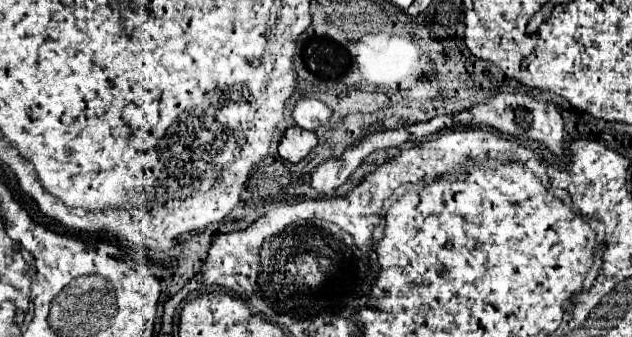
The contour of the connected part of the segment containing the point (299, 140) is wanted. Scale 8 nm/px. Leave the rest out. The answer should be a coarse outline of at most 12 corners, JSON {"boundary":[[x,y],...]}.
{"boundary":[[289,127],[279,143],[285,161],[299,163],[317,145],[317,135]]}

